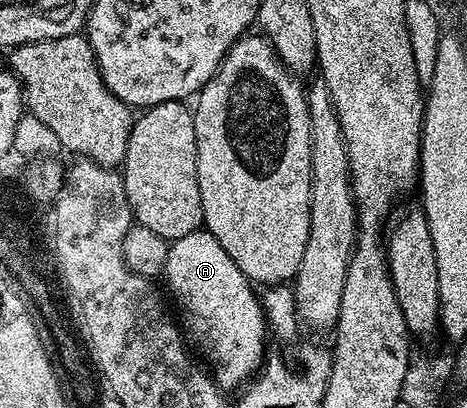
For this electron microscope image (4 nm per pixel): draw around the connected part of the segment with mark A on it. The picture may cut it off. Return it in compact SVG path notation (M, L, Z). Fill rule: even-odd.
M204 230L192 232L170 243L163 280L169 283L169 288L177 299L177 308L181 311L179 324L188 343L201 351L200 359L211 369L217 387L222 390L240 389L260 369L267 347L265 309L261 306L254 285L243 274L243 270L239 270L239 266L231 262L227 250L223 250L215 237Z

